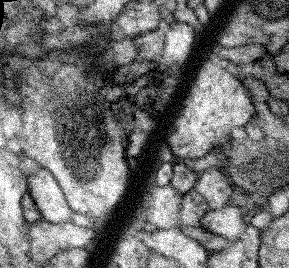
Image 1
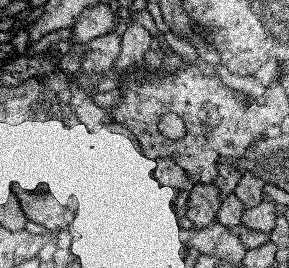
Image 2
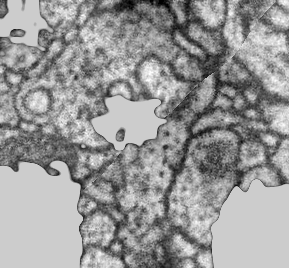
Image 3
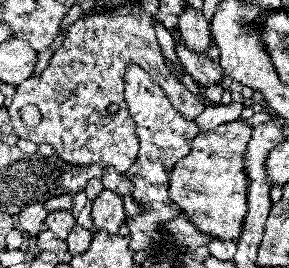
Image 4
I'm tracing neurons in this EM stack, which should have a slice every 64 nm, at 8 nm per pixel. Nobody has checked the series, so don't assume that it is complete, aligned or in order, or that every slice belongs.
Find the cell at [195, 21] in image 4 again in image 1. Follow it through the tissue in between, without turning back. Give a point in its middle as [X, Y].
[141, 16]

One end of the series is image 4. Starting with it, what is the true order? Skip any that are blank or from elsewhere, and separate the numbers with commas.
4, 3, 2, 1

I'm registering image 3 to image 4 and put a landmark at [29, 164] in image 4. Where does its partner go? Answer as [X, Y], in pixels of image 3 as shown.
[35, 145]

